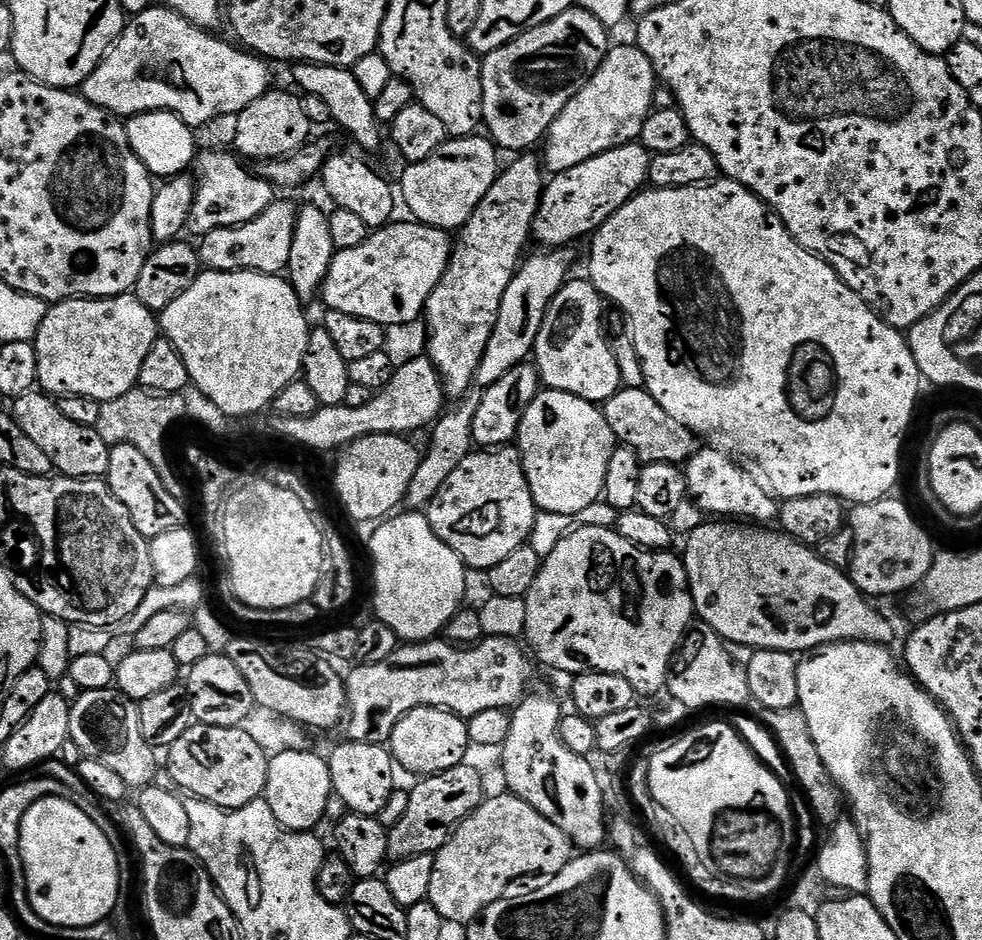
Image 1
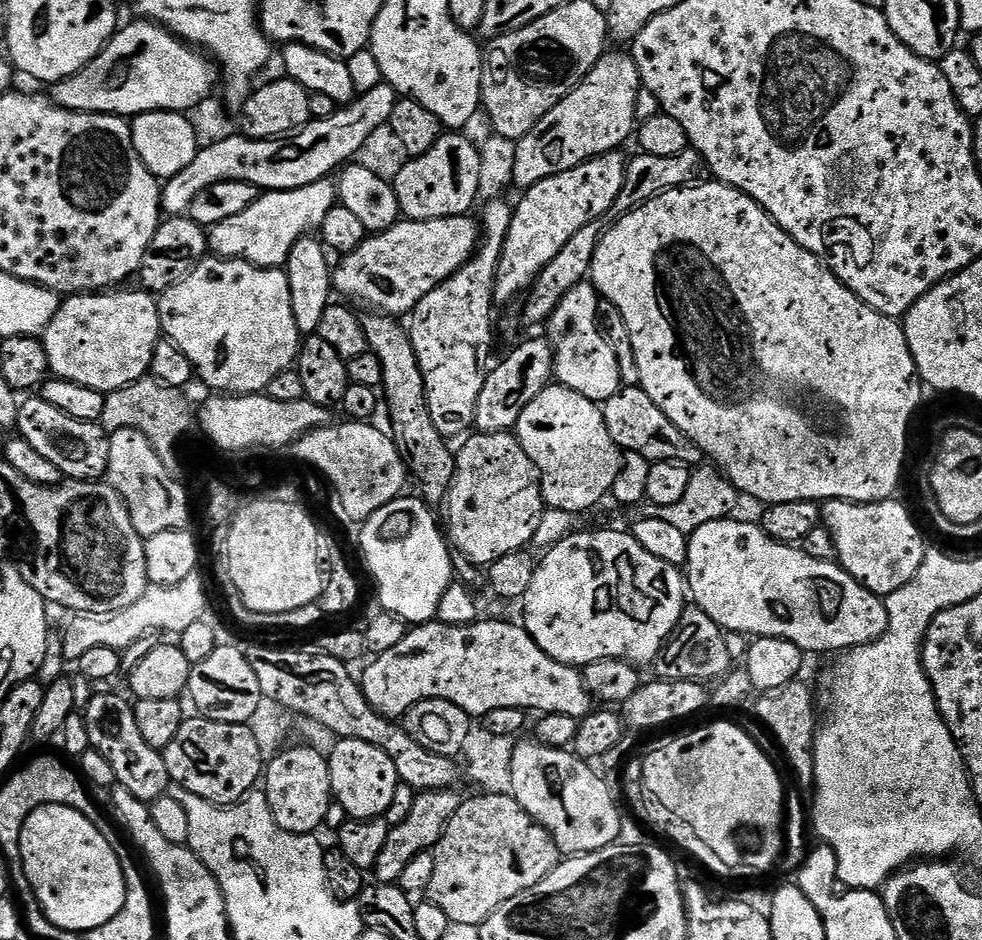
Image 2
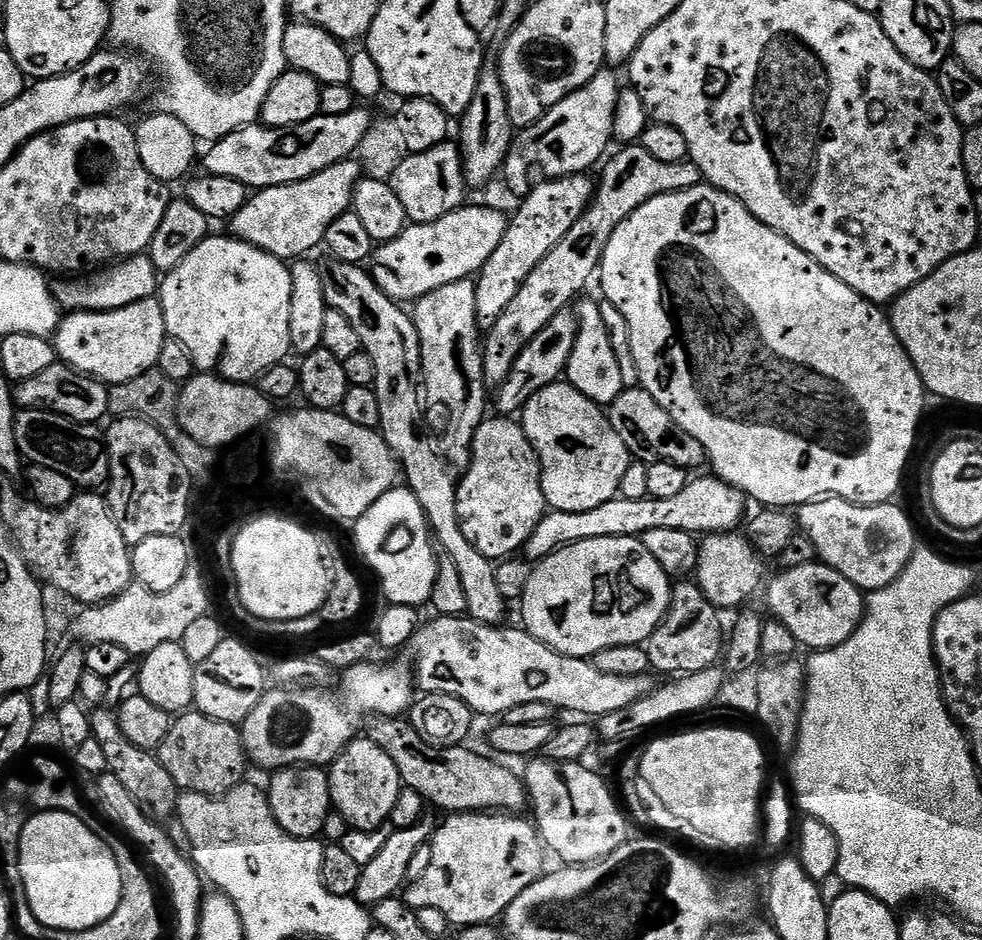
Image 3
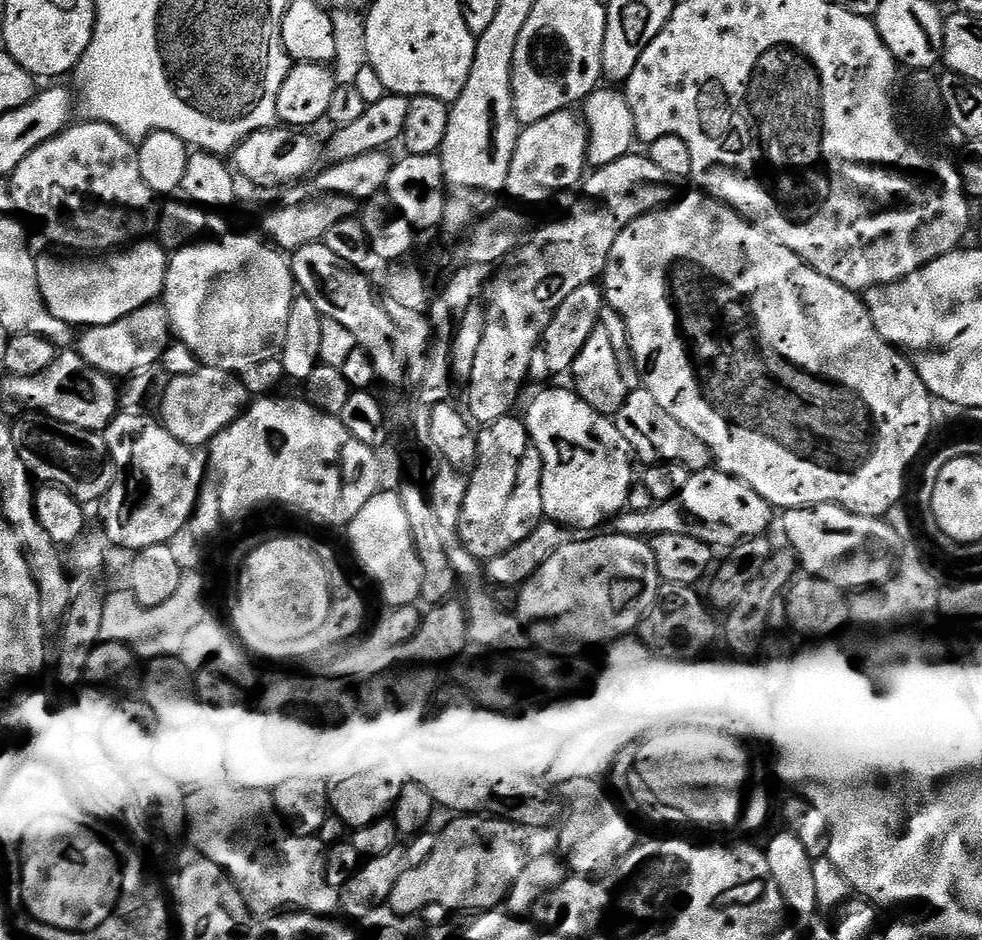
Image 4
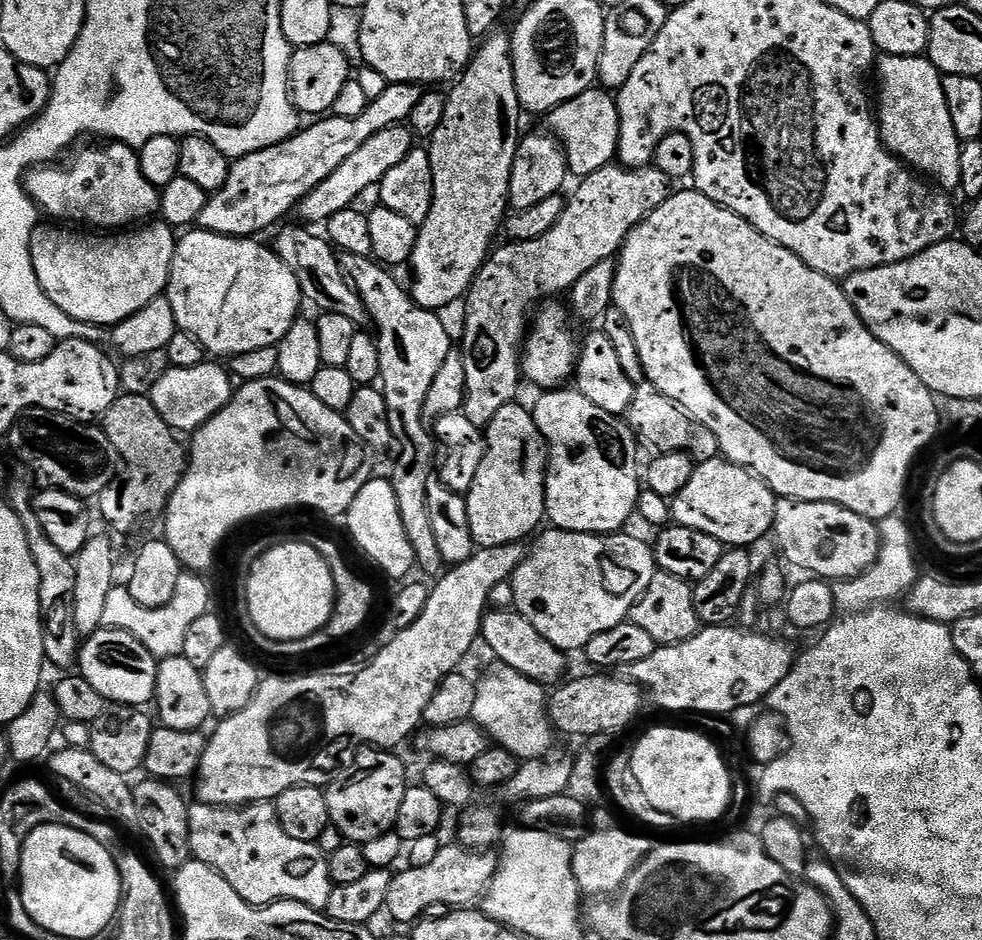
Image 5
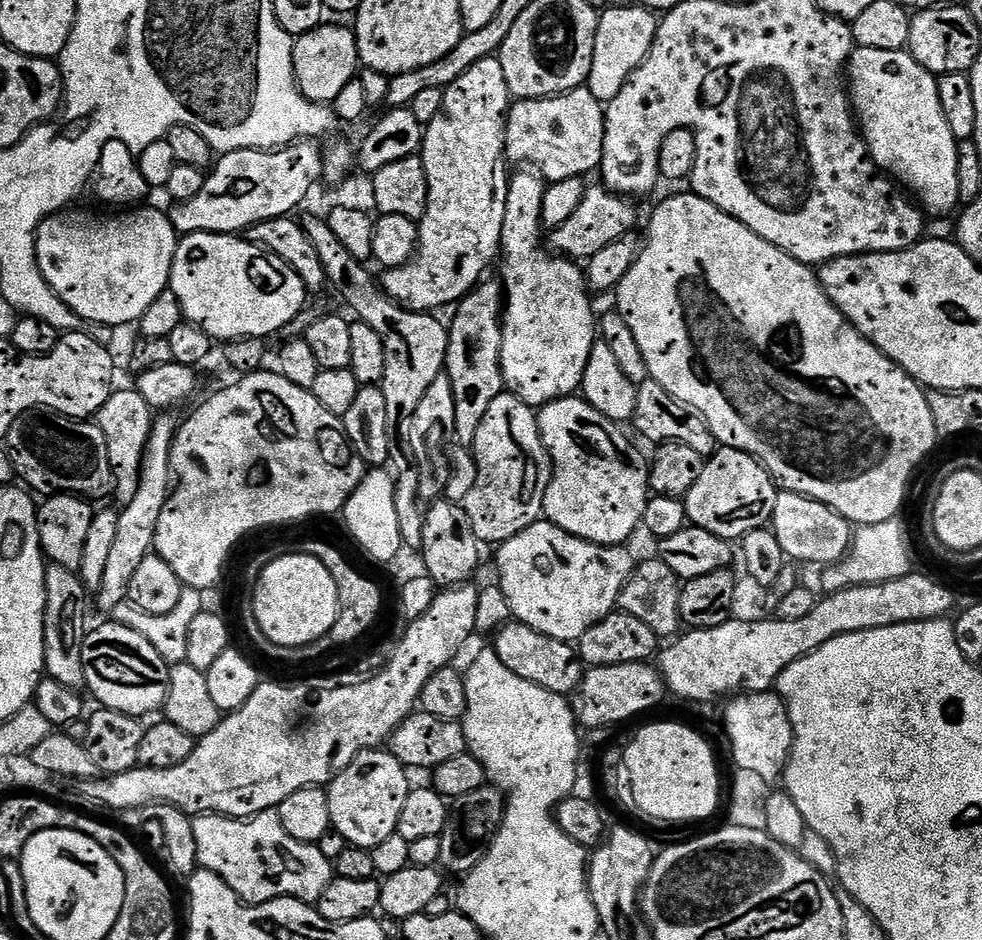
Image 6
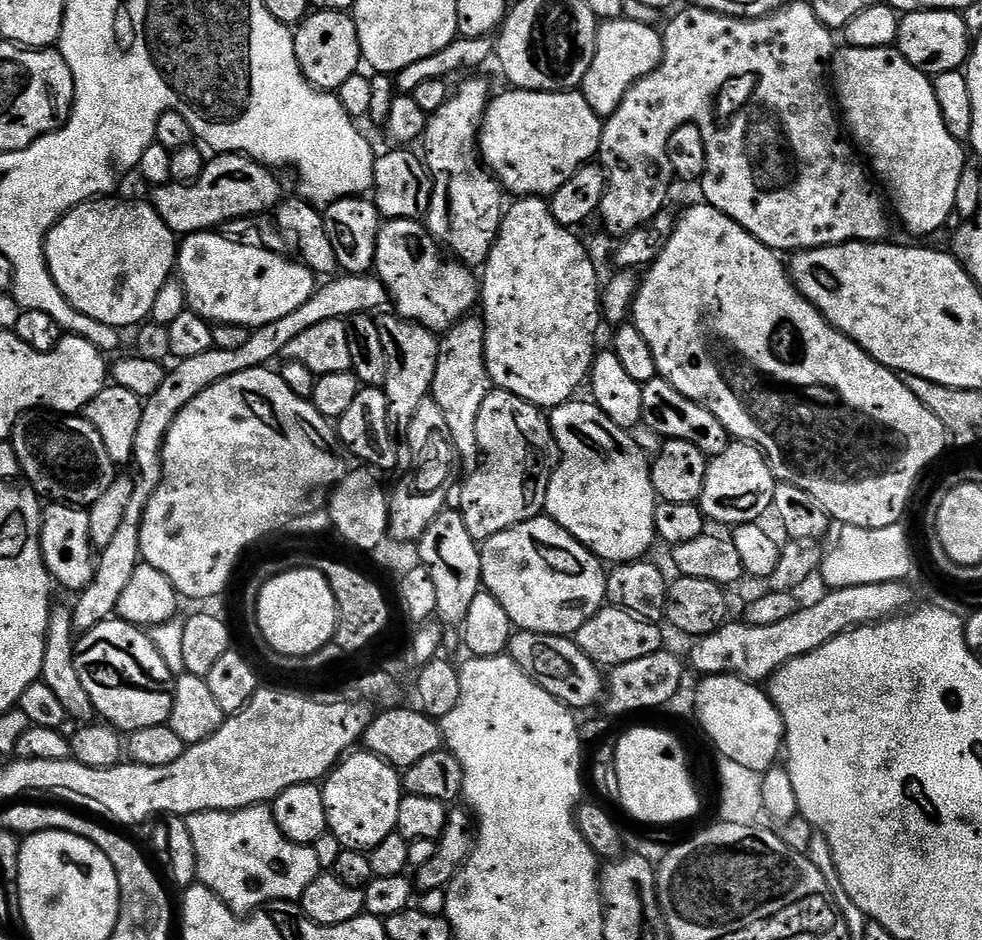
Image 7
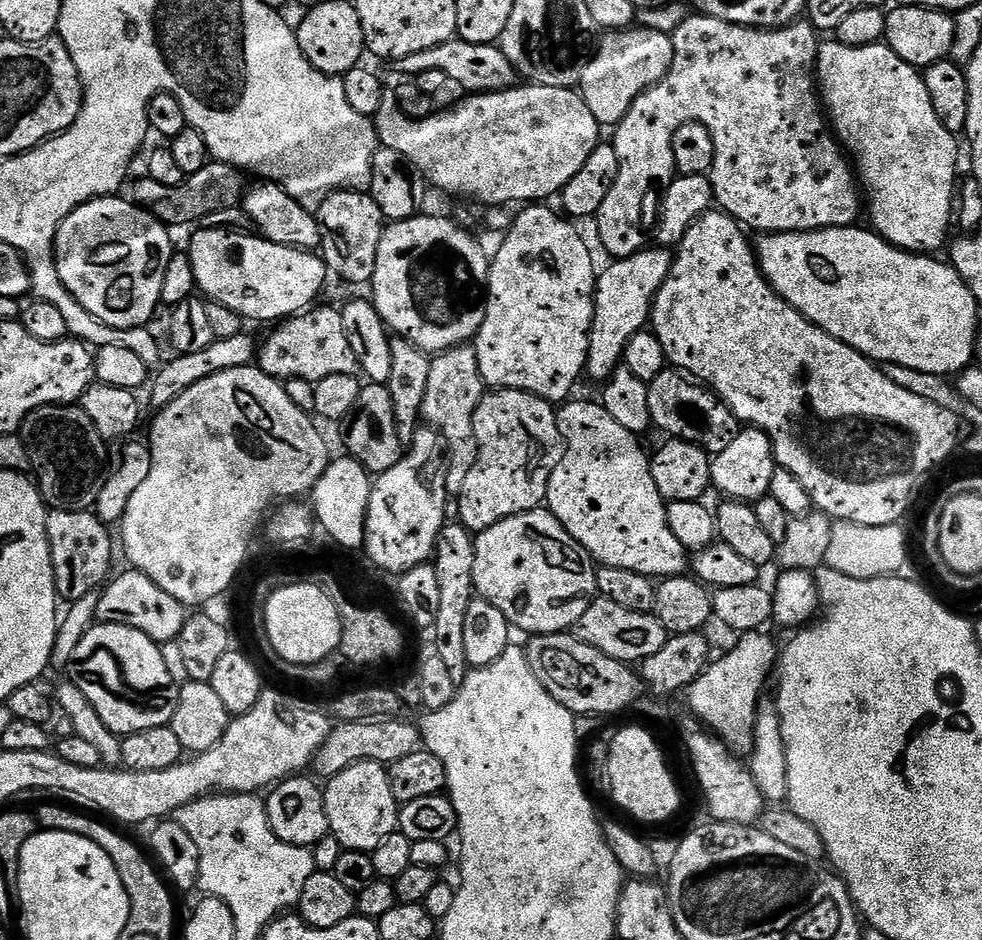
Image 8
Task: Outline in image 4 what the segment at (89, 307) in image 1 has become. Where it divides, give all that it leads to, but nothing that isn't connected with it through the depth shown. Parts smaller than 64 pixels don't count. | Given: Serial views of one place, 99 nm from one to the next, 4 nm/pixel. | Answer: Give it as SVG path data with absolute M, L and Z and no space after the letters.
M153 302L134 310L134 314L126 314L126 318L118 318L118 322L110 322L110 326L84 328L81 333L81 336L80 333L78 336L78 344L80 340L78 351L86 363L113 378L127 378L133 376L138 370L150 367L151 364L160 363L160 356L170 343L168 309L164 307L163 303Z

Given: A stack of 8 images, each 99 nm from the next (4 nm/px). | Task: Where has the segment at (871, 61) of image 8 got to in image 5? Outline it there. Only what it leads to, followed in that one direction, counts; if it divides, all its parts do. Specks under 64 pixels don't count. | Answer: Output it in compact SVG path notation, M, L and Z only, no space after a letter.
M881 55L874 65L874 80L880 83L878 123L885 148L909 168L931 178L941 189L959 189L958 150L962 142L954 130L954 122L950 122L941 72L927 55Z

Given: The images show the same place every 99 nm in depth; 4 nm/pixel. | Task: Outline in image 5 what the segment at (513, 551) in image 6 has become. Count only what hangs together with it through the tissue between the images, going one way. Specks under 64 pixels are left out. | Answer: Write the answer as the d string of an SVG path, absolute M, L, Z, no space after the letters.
M549 527L535 537L536 545L527 549L518 570L512 575L515 611L524 615L554 647L565 654L579 653L602 630L614 630L614 626L628 620L630 610L646 594L650 578L658 571L656 554L651 543L625 534L593 534L591 532L564 532L561 528Z

